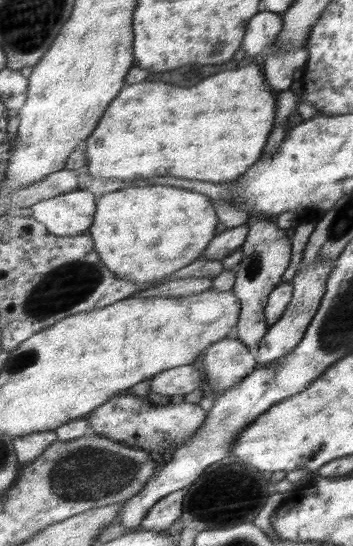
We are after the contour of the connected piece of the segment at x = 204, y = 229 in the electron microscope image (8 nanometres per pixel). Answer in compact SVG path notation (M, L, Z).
M168 185L130 187L110 193L99 200L99 210L90 234L96 241L96 249L100 257L104 259L104 263L108 263L108 269L116 271L120 279L146 285L146 283L159 282L160 279L167 278L180 269L192 265L196 259L200 259L218 235L216 232L218 222L219 218L209 195L186 191L180 187L168 187Z

